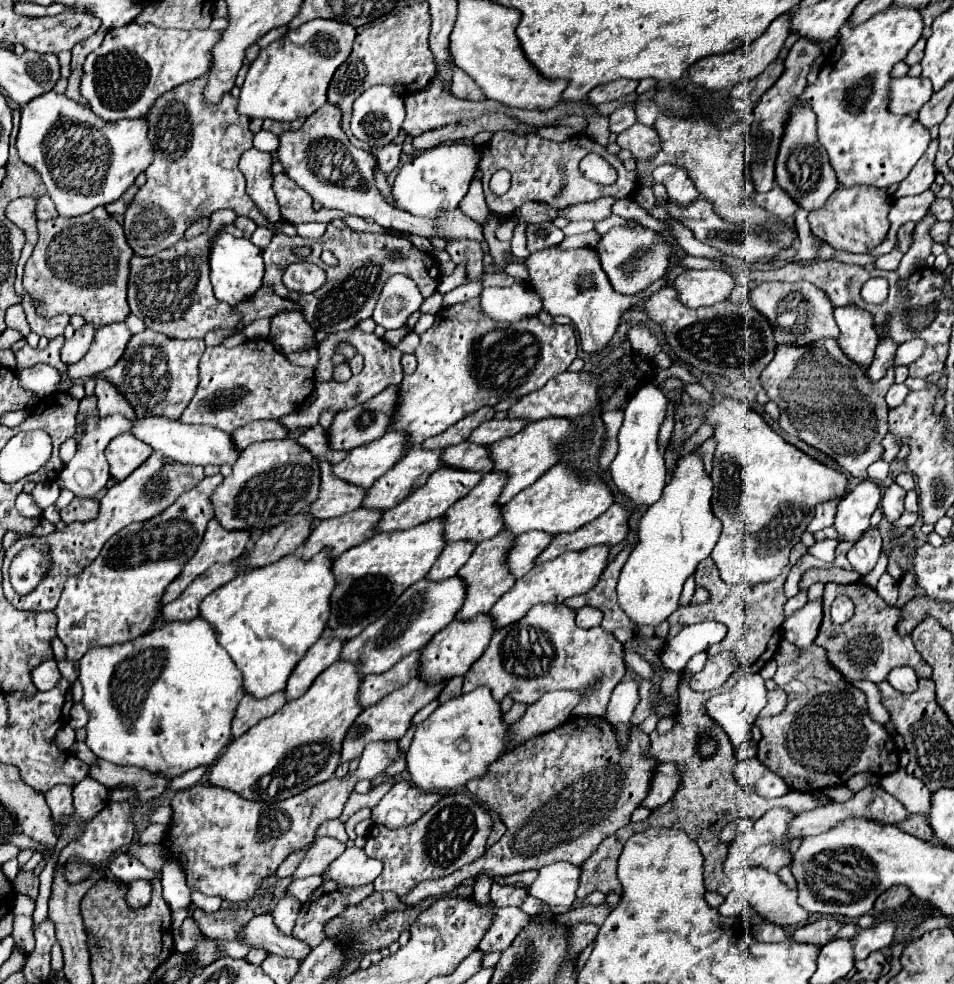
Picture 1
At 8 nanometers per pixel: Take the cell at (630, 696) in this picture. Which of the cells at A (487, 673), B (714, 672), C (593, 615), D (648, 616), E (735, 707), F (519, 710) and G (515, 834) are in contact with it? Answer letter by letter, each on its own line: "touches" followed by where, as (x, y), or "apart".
A: touches (609, 697)
B: apart
C: apart
D: apart
E: apart
F: apart
G: touches (608, 721)

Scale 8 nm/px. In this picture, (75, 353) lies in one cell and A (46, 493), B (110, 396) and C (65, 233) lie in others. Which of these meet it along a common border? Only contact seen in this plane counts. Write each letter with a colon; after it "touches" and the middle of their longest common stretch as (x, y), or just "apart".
A: apart
B: apart
C: touches (92, 324)

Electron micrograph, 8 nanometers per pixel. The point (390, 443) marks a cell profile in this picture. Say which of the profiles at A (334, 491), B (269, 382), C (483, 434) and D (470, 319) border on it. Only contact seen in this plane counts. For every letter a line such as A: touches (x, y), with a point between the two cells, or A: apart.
A: touches (346, 479)
B: apart
C: apart
D: touches (405, 431)

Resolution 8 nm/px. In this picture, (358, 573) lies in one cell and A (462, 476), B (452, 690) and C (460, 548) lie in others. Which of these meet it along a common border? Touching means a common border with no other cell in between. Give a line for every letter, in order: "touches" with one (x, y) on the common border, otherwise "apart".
A: touches (412, 527)
B: apart
C: touches (436, 559)

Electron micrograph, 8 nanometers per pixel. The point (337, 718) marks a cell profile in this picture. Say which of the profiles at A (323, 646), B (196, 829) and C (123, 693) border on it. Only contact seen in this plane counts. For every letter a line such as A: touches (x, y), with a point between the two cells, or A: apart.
A: touches (313, 680)
B: touches (260, 801)
C: touches (220, 753)

